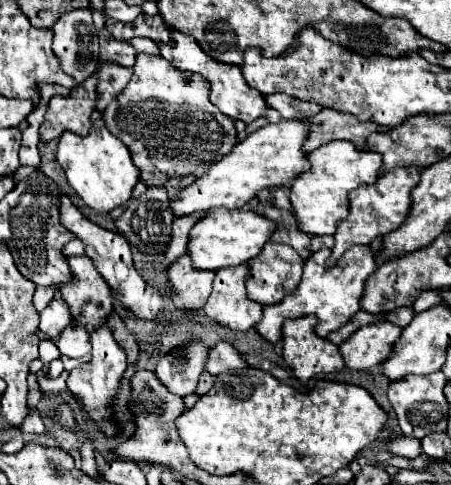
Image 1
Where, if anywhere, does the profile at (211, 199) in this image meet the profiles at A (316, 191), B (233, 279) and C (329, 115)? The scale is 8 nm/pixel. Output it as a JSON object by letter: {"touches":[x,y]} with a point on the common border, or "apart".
{"A":{"touches":[304,168]},"B":"apart","C":{"touches":[303,141]}}

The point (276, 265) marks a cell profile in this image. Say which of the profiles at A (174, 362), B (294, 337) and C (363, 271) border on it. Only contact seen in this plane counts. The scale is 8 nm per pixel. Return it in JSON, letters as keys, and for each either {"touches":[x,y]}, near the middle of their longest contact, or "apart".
{"A":"apart","B":"apart","C":{"touches":[289,292]}}

